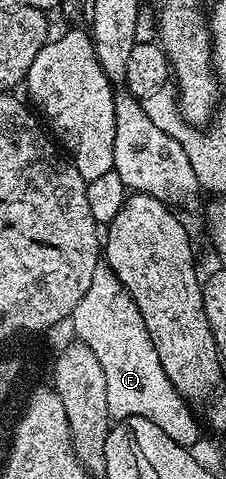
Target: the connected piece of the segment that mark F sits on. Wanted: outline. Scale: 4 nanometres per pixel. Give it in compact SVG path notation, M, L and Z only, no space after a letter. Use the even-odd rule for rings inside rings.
M100 265L97 273L93 273L93 282L85 297L77 301L69 323L75 326L74 338L91 349L93 357L97 357L101 363L101 370L105 373L105 397L109 401L112 420L145 417L153 421L153 425L157 425L165 437L177 441L177 445L194 448L194 443L199 439L200 420L177 394L169 377L165 377L165 369L161 369L161 361L157 357L157 349L153 349L145 321L133 297L110 267Z

